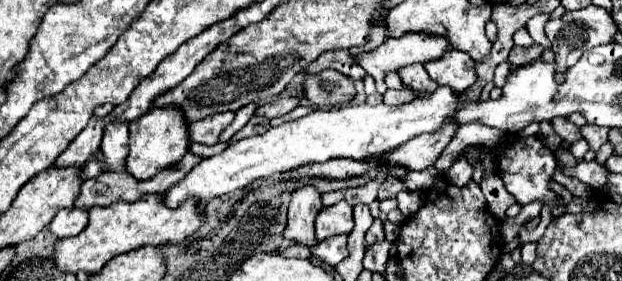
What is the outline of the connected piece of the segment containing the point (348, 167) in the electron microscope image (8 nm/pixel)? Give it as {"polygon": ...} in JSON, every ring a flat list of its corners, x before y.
{"polygon":[[328,160,324,164,310,164,304,168,298,168,296,172,290,172,282,178,294,178,294,176,324,176,324,178,352,178,358,174,364,174,368,170,368,160]]}

